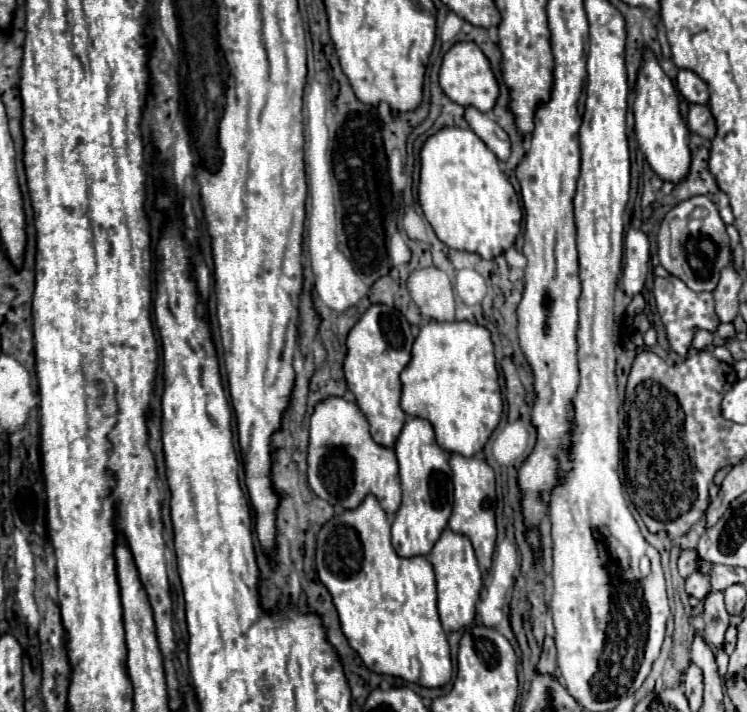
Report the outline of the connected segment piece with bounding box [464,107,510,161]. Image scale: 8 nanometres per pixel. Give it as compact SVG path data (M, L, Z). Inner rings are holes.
M466 107L464 119L468 121L470 129L496 153L500 161L506 161L510 155L510 141L508 135L498 127L498 123L488 115L478 111L476 107Z

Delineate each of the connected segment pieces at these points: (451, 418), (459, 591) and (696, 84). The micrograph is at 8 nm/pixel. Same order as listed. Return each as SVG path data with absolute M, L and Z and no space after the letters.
M430 321L420 327L412 345L412 359L402 375L402 409L410 417L424 417L436 431L436 441L446 451L460 451L460 455L476 455L484 449L488 437L496 429L502 415L502 391L498 385L498 371L494 361L494 345L490 331L470 321Z
M444 529L440 539L434 543L432 551L426 555L436 571L438 583L438 613L446 633L466 627L474 621L476 615L476 601L482 589L482 573L472 549L472 543L466 535L454 533L452 529Z
M678 71L676 87L690 103L708 103L708 87L694 71Z

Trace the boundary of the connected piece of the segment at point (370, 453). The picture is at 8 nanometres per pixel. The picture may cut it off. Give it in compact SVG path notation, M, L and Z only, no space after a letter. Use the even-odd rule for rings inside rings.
M328 397L314 407L310 417L310 447L308 447L308 483L312 491L322 497L324 501L332 503L338 509L352 509L356 507L368 493L376 495L382 509L388 515L394 515L400 507L400 477L398 477L398 463L394 449L378 445L370 431L368 421L360 407L354 401L346 401L344 397Z

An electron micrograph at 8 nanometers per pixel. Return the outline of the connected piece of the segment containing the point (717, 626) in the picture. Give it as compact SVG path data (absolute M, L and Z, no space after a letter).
M712 591L704 601L704 639L716 647L716 663L722 677L728 671L728 655L724 651L724 633L728 629L728 619L730 615L724 607L724 595Z

